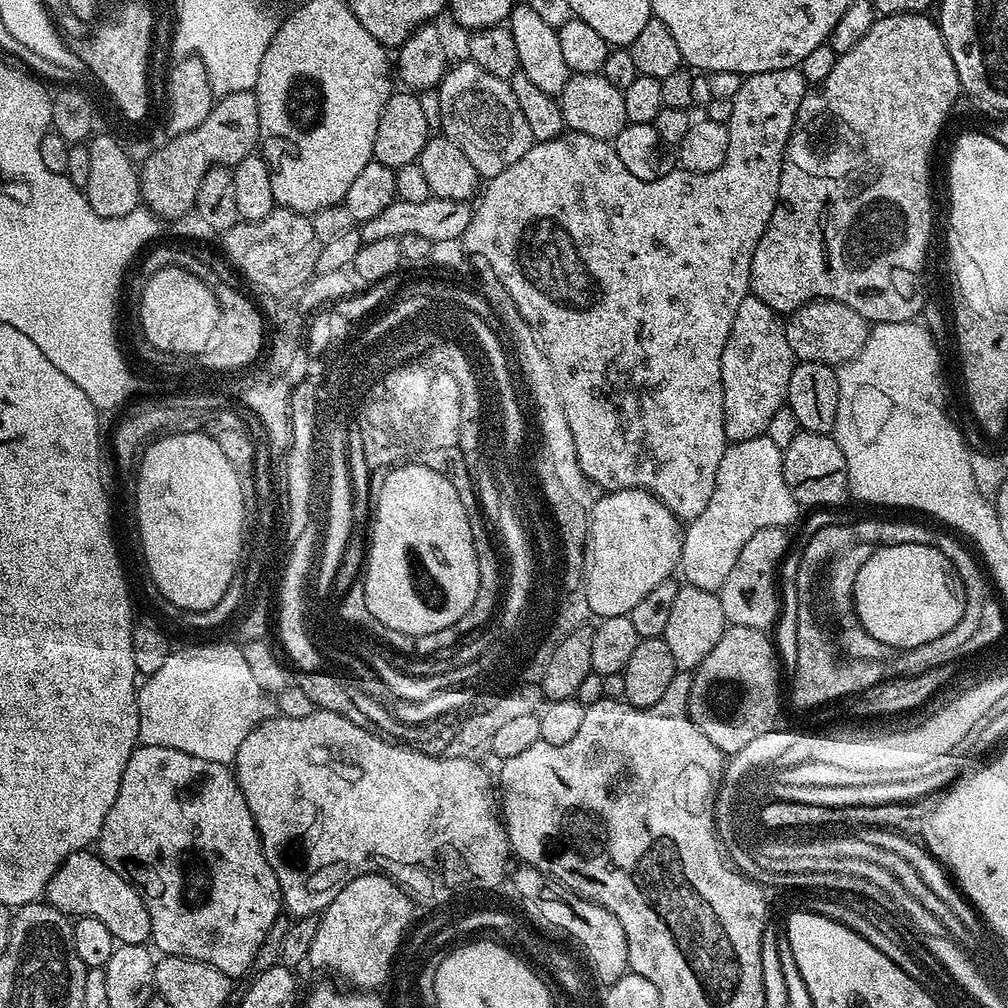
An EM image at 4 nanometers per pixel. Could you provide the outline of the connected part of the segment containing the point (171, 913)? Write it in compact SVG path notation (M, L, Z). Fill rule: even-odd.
M140 744L130 754L130 762L126 762L126 770L122 770L122 782L118 786L118 798L114 798L114 806L110 806L110 814L106 814L104 825L100 831L100 839L98 841L98 855L108 863L110 870L114 870L123 878L127 880L137 892L140 893L142 902L146 906L146 914L150 914L150 930L152 931L151 943L156 944L155 951L166 956L185 956L191 960L201 960L210 966L214 966L218 970L222 970L222 974L226 974L229 978L237 978L252 963L256 960L256 955L260 952L260 947L264 944L264 939L268 936L268 931L276 924L276 919L279 918L280 912L282 916L282 901L280 898L280 887L278 886L278 878L274 874L274 870L270 866L270 862L266 862L266 854L264 848L260 844L260 835L256 832L256 823L250 814L250 806L246 806L246 798L242 794L242 790L236 784L235 775L225 765L218 762L206 762L202 758L194 758L194 754L182 754L182 750L170 750L166 746L150 746L149 744Z

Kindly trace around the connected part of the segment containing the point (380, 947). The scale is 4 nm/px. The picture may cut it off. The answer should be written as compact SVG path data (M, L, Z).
M380 873L360 875L343 887L321 913L307 961L316 969L337 976L332 977L337 981L345 980L340 982L353 989L380 990L376 988L387 985L390 980L385 975L389 959L402 948L406 933L413 927L414 910L411 897L388 876Z

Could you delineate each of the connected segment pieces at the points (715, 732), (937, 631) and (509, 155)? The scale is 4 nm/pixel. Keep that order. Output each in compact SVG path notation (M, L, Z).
M746 626L725 627L722 638L718 638L718 646L702 658L700 665L692 672L692 685L688 695L688 717L718 746L725 754L733 754L745 749L754 738L766 734L765 729L772 724L773 712L775 712L775 694L781 689L782 674L776 669L776 652L768 641L768 632L750 630Z
M931 543L886 544L877 547L858 570L853 602L862 626L893 650L922 646L942 638L964 613L960 576L950 558Z
M453 63L438 85L436 97L440 107L440 128L443 135L458 142L462 154L470 158L478 175L491 178L502 174L506 166L514 166L514 162L532 148L534 141L530 125L514 98L511 83L494 78L494 74L486 74L482 66L463 63Z

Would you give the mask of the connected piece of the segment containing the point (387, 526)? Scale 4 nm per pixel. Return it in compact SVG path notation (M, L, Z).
M419 462L404 464L401 468L392 466L383 473L384 481L380 484L374 496L374 511L370 516L370 543L367 545L366 567L362 572L362 585L366 594L366 603L372 607L375 616L379 621L385 621L390 630L401 632L404 635L420 636L432 634L434 631L455 628L456 623L470 610L474 603L475 595L478 592L478 558L474 554L474 538L470 534L470 518L466 518L466 510L462 506L462 498L458 498L455 483L442 472L430 470Z

